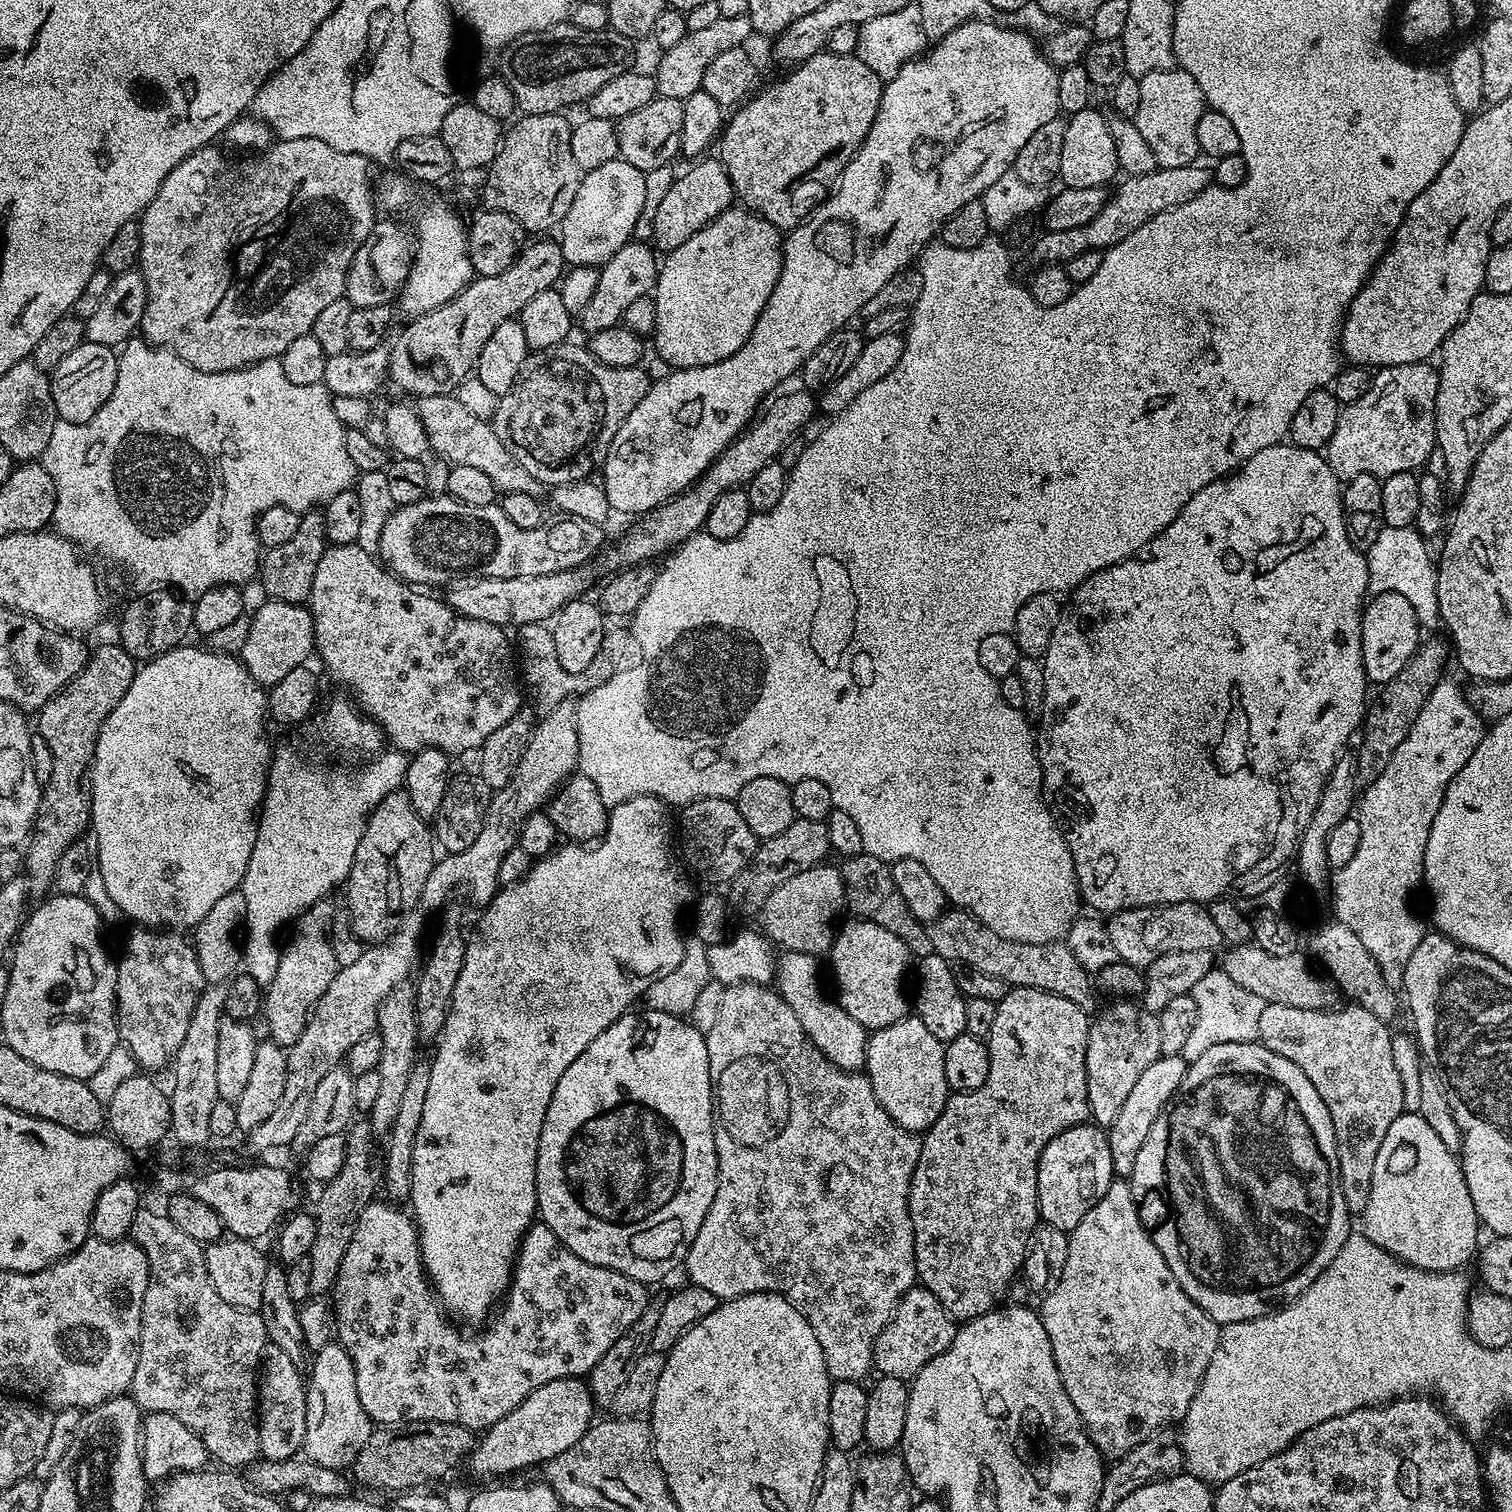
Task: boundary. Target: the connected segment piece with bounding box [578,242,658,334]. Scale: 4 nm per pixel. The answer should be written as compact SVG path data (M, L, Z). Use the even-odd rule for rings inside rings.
M629 242L626 246L622 246L622 250L618 250L618 254L614 254L614 258L610 258L610 262L606 262L600 268L594 298L590 298L586 310L578 313L579 327L581 324L586 330L585 333L606 330L621 323L626 314L626 306L630 306L630 302L635 302L637 298L649 295L655 289L658 271L657 253L651 247L648 249L646 245L636 243Z

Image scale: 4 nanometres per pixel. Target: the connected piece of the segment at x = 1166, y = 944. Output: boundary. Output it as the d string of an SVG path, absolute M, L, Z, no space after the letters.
M1194 902L1165 904L1155 908L1125 908L1107 917L1110 942L1118 950L1118 961L1141 970L1148 969L1152 963L1167 952L1182 950L1216 950L1221 947L1220 931L1214 926L1207 907Z

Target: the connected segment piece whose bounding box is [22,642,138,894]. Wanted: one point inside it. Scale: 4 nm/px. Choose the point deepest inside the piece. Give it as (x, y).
(70, 721)

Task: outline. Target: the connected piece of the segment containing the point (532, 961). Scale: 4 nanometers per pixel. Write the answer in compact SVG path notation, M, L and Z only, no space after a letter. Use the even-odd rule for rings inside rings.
M635 796L615 805L608 814L608 829L598 842L591 846L580 842L565 843L565 848L557 847L548 855L539 857L518 882L503 885L496 897L481 911L484 913L476 924L476 937L468 940L462 974L458 974L458 982L454 982L446 1026L440 1031L435 1045L436 1057L430 1060L430 1087L426 1089L426 1102L422 1106L422 1122L418 1122L418 1138L414 1138L414 1186L410 1201L410 1212L420 1234L420 1257L424 1270L445 1313L451 1314L457 1321L473 1320L476 1326L483 1325L503 1301L511 1285L520 1242L538 1216L538 1142L550 1098L554 1098L554 1086L558 1086L558 1078L566 1074L566 1066L570 1066L570 1062L574 1062L574 1058L578 1058L578 1054L582 1054L582 1050L586 1050L586 1046L590 1046L590 1042L594 1042L602 1030L609 1028L619 1016L629 1015L631 1008L628 1007L635 1000L639 1001L661 974L674 970L674 966L684 957L686 940L683 935L680 937L680 911L688 903L688 907L693 903L694 895L692 884L688 881L689 873L682 867L677 849L676 852L672 849L674 816L668 812L671 812L669 805L657 796Z

